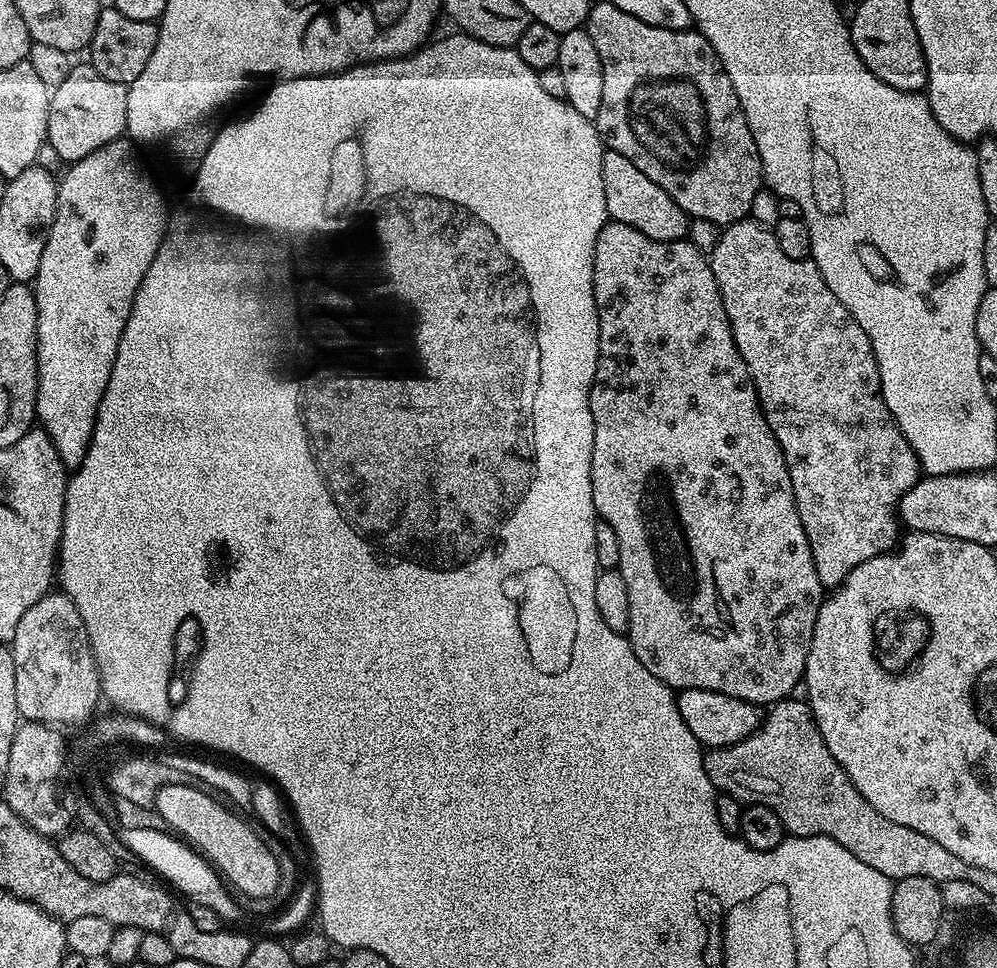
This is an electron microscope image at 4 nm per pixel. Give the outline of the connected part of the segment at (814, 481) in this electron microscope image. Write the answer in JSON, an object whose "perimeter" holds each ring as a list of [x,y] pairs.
{"perimeter":[[[745,218],[727,225],[718,238],[718,246],[710,254],[710,263],[714,270],[714,282],[718,282],[718,290],[722,294],[724,309],[734,334],[734,342],[748,364],[750,383],[756,387],[756,397],[760,399],[760,408],[764,412],[766,422],[778,442],[784,455],[786,470],[790,474],[790,486],[794,486],[794,498],[798,506],[798,514],[802,518],[802,526],[806,530],[806,538],[810,542],[810,554],[814,558],[814,570],[825,589],[835,590],[843,584],[845,578],[854,570],[854,566],[862,566],[870,558],[880,556],[884,552],[893,551],[898,544],[898,509],[902,494],[916,485],[922,473],[920,463],[914,450],[900,433],[900,427],[894,422],[890,410],[880,393],[880,375],[878,362],[874,358],[874,350],[870,346],[870,338],[866,338],[866,330],[854,322],[850,310],[838,302],[838,297],[830,291],[830,286],[822,278],[822,270],[811,258],[799,260],[782,254],[782,246],[778,246],[775,231],[771,227],[763,228],[753,218]]]}

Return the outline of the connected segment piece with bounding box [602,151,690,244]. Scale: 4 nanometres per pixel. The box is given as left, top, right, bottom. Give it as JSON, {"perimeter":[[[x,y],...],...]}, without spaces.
{"perimeter":[[[605,151],[602,158],[602,186],[606,190],[606,210],[612,220],[622,222],[626,226],[634,226],[634,230],[642,230],[646,238],[661,240],[667,244],[671,240],[682,240],[687,237],[690,218],[658,186],[658,182],[650,182],[630,158],[622,158],[622,154]]]}

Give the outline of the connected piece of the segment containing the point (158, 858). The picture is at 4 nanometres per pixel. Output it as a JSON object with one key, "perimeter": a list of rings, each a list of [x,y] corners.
{"perimeter":[[[159,828],[121,829],[121,842],[146,865],[168,880],[180,893],[194,900],[202,907],[214,912],[224,920],[236,920],[240,908],[232,898],[233,893],[225,884],[223,877],[204,860],[202,855],[177,835]]]}

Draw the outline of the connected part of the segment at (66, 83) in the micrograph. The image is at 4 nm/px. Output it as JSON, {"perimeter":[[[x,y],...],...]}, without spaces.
{"perimeter":[[[77,63],[70,74],[66,74],[66,79],[51,89],[48,98],[46,144],[49,149],[52,147],[52,152],[58,159],[68,160],[67,162],[86,158],[86,154],[94,154],[94,150],[121,139],[128,126],[128,85],[110,82],[110,78],[102,78],[102,74],[98,74],[91,63],[83,63]]]}

